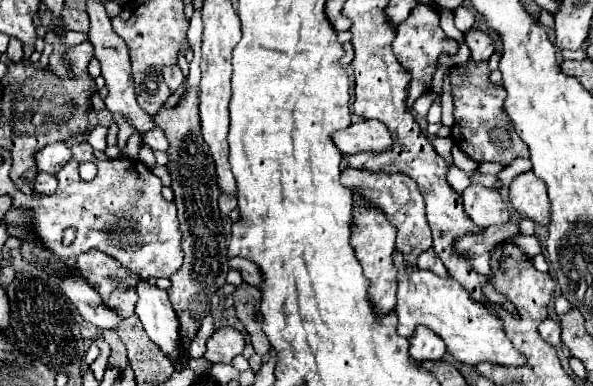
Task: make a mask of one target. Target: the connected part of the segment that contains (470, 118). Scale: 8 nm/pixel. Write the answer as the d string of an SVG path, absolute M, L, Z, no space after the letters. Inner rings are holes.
M472 58L468 62L456 64L450 72L450 80L454 86L452 102L454 102L454 128L452 128L452 140L458 148L462 148L472 160L478 164L482 162L500 162L510 164L514 158L522 156L528 158L528 148L520 140L520 136L514 132L514 126L510 124L510 118L504 112L504 98L506 90L502 86L494 86L490 82L490 68L488 62L474 62ZM490 92L490 94L488 94Z

